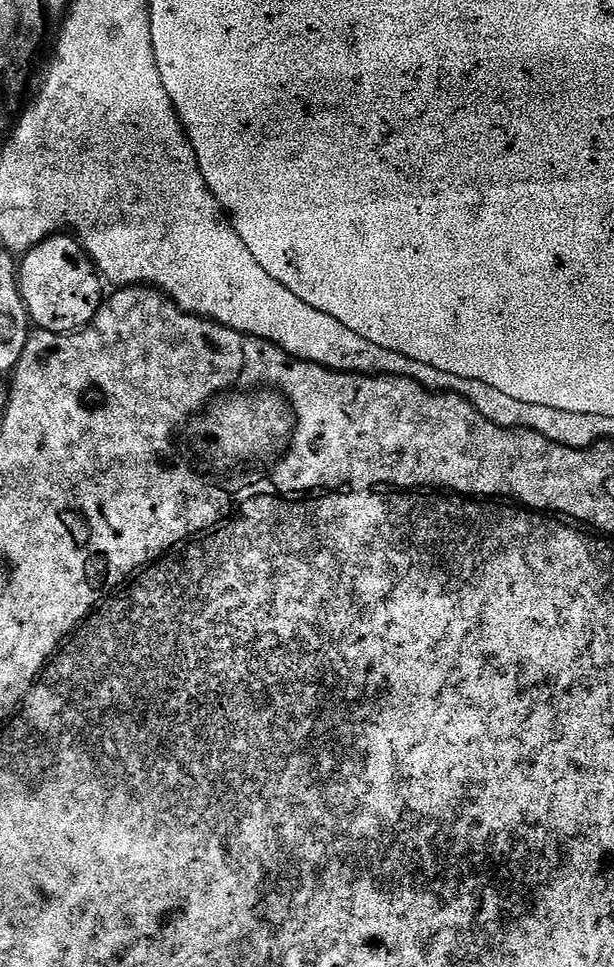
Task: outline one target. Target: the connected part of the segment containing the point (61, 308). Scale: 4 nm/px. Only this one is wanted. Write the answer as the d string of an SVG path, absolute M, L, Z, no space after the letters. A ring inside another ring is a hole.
M72 234L51 236L23 253L18 264L18 279L20 297L28 307L28 319L41 332L79 332L96 317L106 299L105 281L87 250Z

